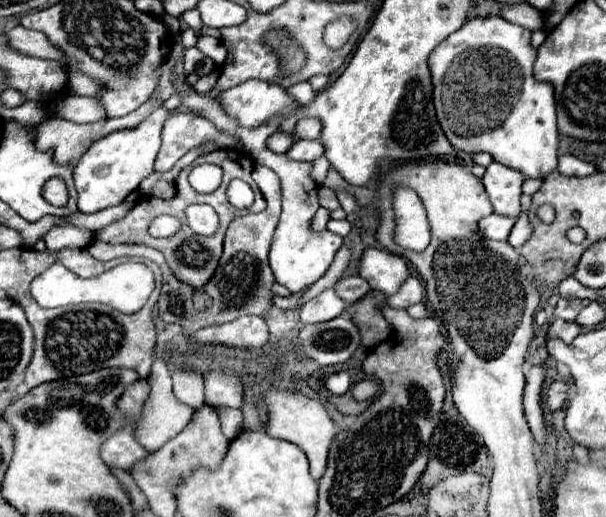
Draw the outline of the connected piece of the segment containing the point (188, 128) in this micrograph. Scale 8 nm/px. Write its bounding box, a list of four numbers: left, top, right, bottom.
[155,114,239,173]

